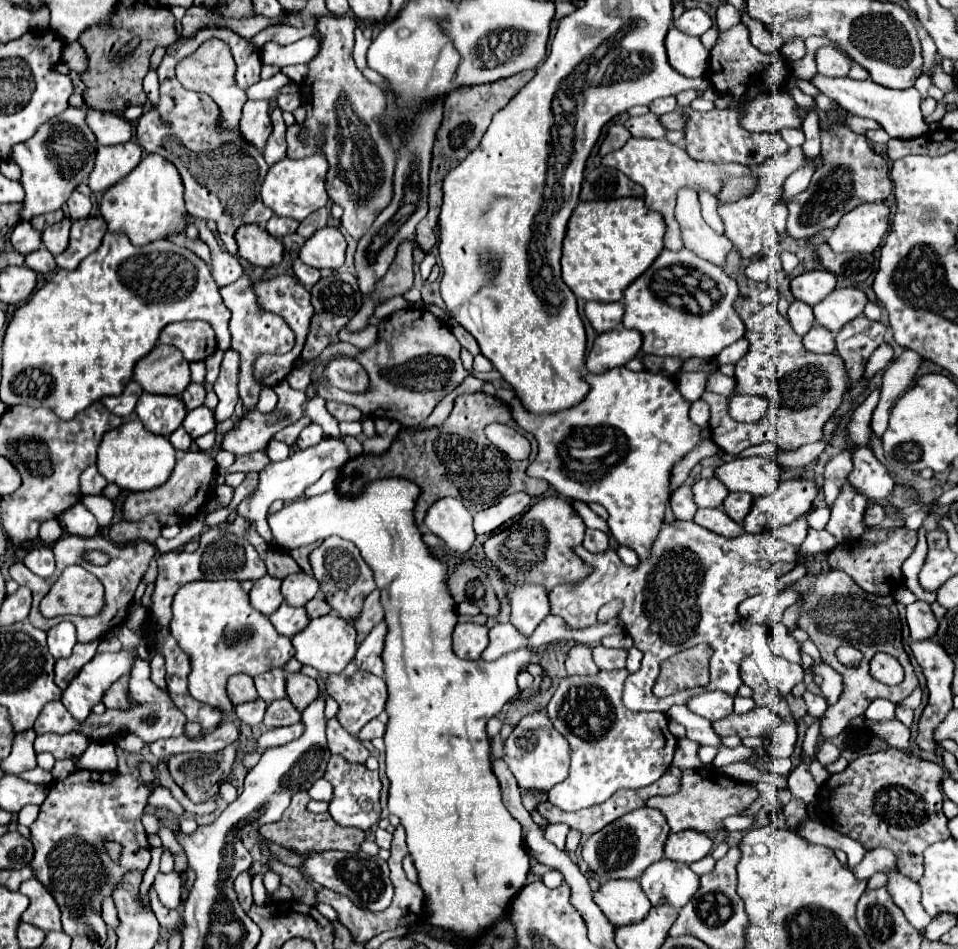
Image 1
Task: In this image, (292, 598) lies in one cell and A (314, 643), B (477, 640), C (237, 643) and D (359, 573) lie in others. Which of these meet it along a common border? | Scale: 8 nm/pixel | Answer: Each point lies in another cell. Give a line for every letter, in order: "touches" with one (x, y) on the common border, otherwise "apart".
A: apart
B: apart
C: apart
D: touches (316, 580)

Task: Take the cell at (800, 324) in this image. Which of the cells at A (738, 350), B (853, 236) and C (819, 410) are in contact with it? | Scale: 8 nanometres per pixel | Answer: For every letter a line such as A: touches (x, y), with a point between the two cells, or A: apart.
A: apart
B: apart
C: touches (792, 328)

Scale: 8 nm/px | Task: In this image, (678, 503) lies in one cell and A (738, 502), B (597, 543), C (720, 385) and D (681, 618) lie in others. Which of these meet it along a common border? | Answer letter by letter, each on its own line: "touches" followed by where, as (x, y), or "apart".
A: apart
B: apart
C: apart
D: touches (683, 519)

